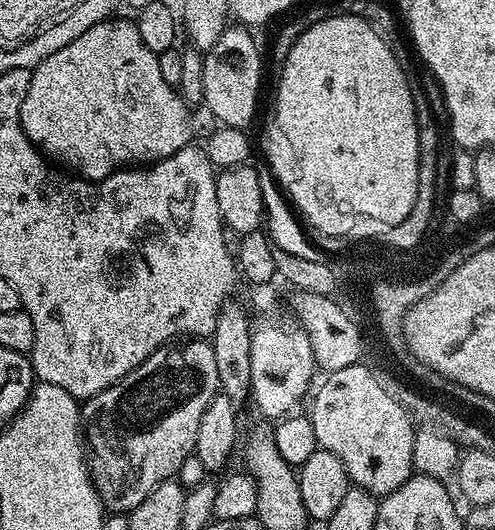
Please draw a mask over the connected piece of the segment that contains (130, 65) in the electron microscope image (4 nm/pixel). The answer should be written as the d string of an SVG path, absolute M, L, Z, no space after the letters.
M109 17L103 23L86 29L86 33L82 33L82 37L74 37L74 41L70 41L70 45L62 45L62 49L58 49L58 53L50 53L50 57L46 57L41 63L36 64L32 71L30 89L26 93L26 101L22 101L20 124L29 141L36 144L37 148L49 160L57 159L64 166L61 168L67 169L69 172L75 173L79 178L89 181L99 181L121 169L132 169L137 165L158 163L160 160L178 153L183 147L189 146L192 139L188 131L190 120L189 104L185 103L177 88L170 86L162 78L160 60L150 49L146 49L146 45L142 45L142 37L138 33L135 22L131 18L116 18Z

